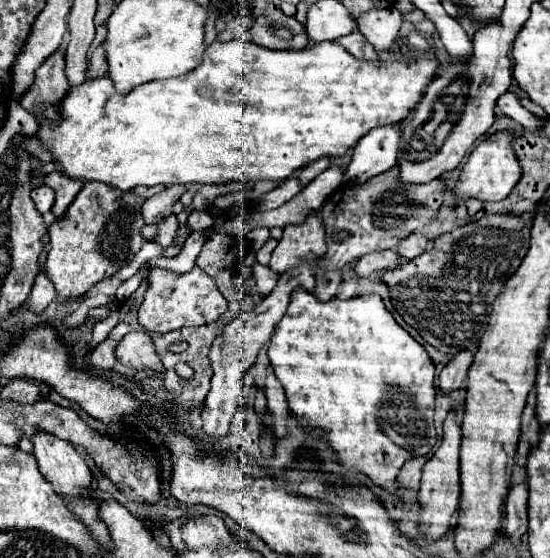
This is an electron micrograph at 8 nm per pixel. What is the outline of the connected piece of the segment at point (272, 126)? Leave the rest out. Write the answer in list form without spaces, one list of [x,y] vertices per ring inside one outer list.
[[[213,41],[203,55],[203,63],[179,77],[171,79],[161,79],[161,81],[151,81],[145,85],[135,87],[127,95],[119,95],[107,75],[99,79],[87,79],[83,85],[69,89],[67,97],[61,101],[59,111],[63,121],[59,125],[41,125],[39,129],[39,141],[53,151],[53,159],[57,167],[67,173],[73,179],[87,179],[87,181],[103,181],[111,187],[117,187],[121,191],[131,191],[137,185],[153,187],[153,185],[189,185],[189,183],[199,183],[199,185],[221,185],[229,181],[241,181],[241,183],[257,183],[257,181],[275,181],[275,183],[285,183],[291,179],[291,175],[309,163],[321,159],[321,157],[343,157],[363,135],[367,135],[371,129],[379,125],[399,125],[409,117],[409,113],[417,107],[421,101],[427,83],[435,77],[437,71],[437,59],[433,57],[423,57],[417,59],[417,63],[407,63],[407,61],[363,61],[353,55],[349,55],[343,47],[337,43],[315,43],[307,45],[305,49],[299,51],[273,51],[265,49],[255,43],[243,43],[243,41],[229,41],[229,43],[219,43]]]

